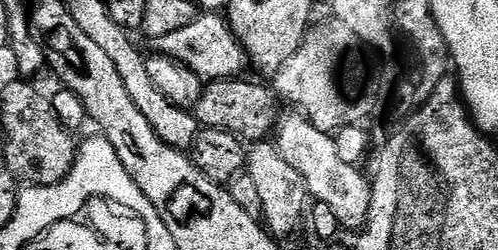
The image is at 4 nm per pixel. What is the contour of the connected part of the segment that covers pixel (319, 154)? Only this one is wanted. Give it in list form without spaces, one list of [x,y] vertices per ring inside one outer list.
[[[294,112],[287,116],[279,117],[276,126],[276,145],[278,154],[304,176],[306,193],[314,202],[323,202],[332,208],[339,227],[343,231],[354,230],[358,232],[365,227],[370,216],[370,192],[372,182],[361,173],[359,167],[344,164],[336,149],[333,137],[329,133],[313,126],[309,119],[301,113]]]

